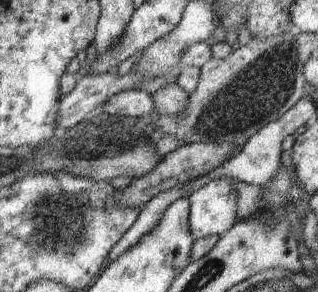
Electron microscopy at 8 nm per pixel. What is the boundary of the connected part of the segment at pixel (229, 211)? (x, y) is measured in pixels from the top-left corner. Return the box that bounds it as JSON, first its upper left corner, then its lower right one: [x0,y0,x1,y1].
[188,177,238,239]

